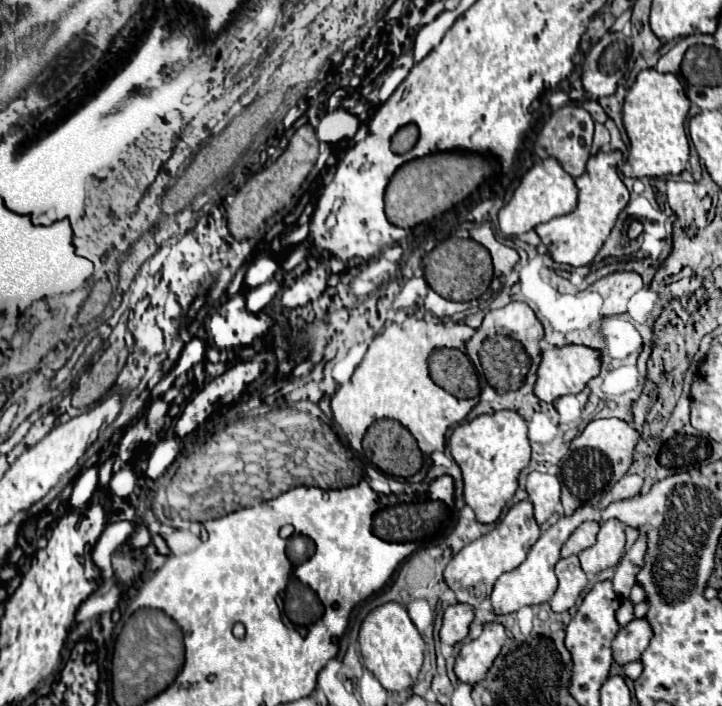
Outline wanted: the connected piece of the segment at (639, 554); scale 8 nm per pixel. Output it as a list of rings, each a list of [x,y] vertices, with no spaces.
[[[644,534],[638,536],[634,546],[622,556],[622,560],[616,566],[616,574],[612,578],[614,592],[618,596],[630,596],[630,590],[636,582],[636,574],[644,566],[644,554],[646,554],[646,538]]]

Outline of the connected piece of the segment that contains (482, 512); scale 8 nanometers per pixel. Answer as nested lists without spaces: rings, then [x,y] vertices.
[[[500,410],[494,414],[476,416],[470,422],[462,422],[450,434],[450,454],[462,470],[464,478],[464,502],[474,510],[476,520],[482,524],[492,524],[498,520],[504,504],[514,496],[518,488],[518,474],[530,462],[530,442],[528,442],[528,426],[526,420],[514,410]]]

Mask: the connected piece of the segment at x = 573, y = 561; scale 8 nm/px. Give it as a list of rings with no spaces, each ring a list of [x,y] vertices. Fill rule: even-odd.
[[[578,556],[558,560],[556,576],[558,576],[558,590],[554,592],[554,596],[550,600],[550,608],[554,612],[566,612],[568,608],[572,608],[576,604],[582,588],[588,584],[588,580],[580,568]]]

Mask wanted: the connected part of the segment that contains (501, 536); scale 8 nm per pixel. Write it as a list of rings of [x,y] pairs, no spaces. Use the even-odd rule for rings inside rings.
[[[528,500],[518,502],[506,512],[506,516],[496,524],[496,528],[492,532],[466,544],[450,560],[450,564],[444,570],[444,582],[448,584],[450,590],[454,590],[458,602],[478,606],[484,598],[490,596],[492,586],[498,580],[498,576],[518,568],[524,562],[528,548],[538,538],[540,538],[540,528],[538,528],[534,514],[532,514],[532,502],[528,502]]]

